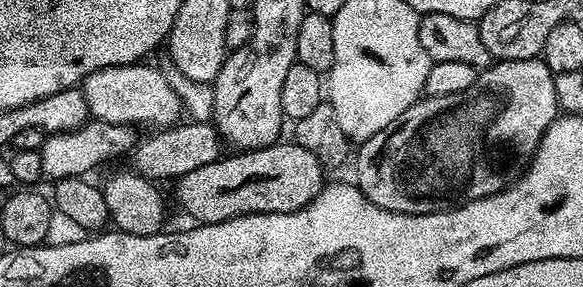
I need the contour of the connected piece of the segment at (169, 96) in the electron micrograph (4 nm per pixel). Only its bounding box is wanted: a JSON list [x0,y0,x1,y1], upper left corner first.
[80,62,184,129]

